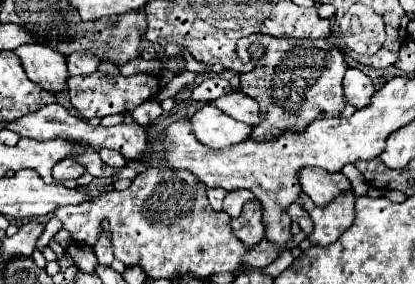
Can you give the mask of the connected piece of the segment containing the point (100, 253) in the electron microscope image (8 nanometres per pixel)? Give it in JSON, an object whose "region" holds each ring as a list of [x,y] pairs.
{"region":[[[107,222],[102,224],[102,227],[104,232],[102,235],[99,235],[99,241],[95,243],[93,253],[97,255],[99,263],[103,263],[103,265],[111,265],[111,261],[113,261],[113,247],[111,247],[111,235],[109,234]]]}

